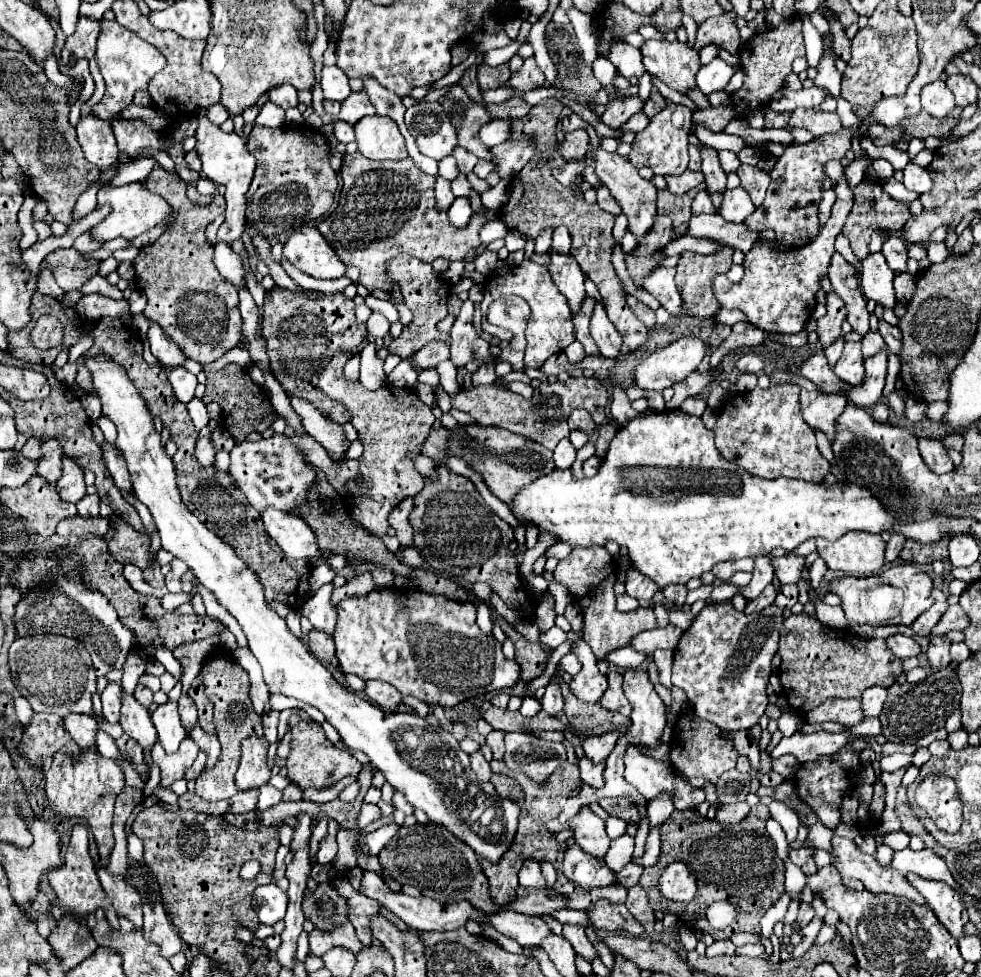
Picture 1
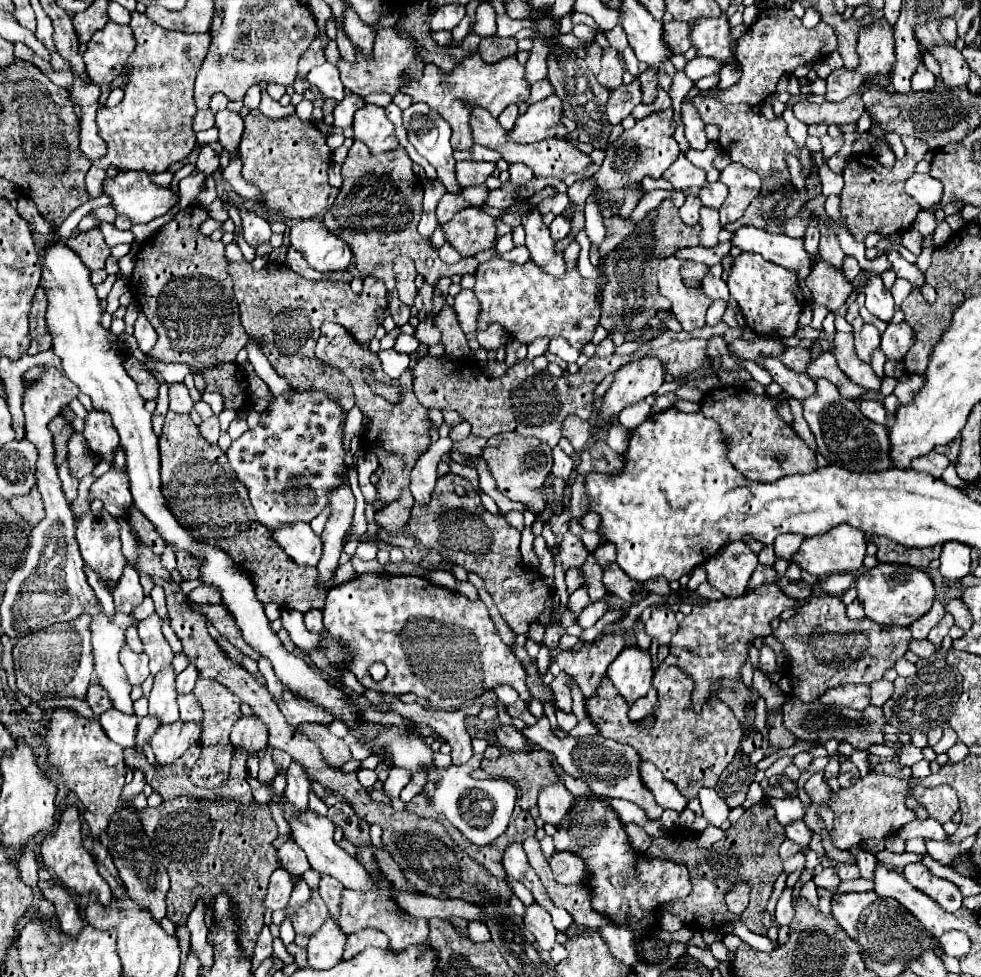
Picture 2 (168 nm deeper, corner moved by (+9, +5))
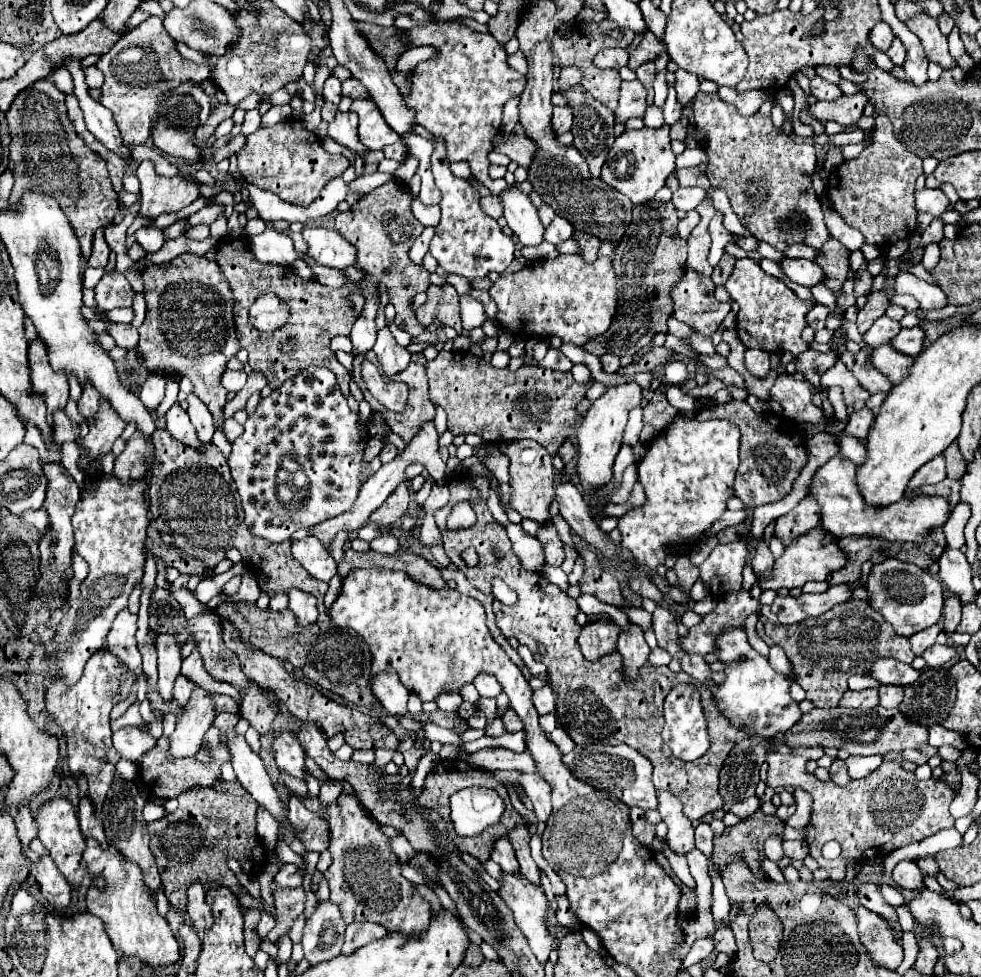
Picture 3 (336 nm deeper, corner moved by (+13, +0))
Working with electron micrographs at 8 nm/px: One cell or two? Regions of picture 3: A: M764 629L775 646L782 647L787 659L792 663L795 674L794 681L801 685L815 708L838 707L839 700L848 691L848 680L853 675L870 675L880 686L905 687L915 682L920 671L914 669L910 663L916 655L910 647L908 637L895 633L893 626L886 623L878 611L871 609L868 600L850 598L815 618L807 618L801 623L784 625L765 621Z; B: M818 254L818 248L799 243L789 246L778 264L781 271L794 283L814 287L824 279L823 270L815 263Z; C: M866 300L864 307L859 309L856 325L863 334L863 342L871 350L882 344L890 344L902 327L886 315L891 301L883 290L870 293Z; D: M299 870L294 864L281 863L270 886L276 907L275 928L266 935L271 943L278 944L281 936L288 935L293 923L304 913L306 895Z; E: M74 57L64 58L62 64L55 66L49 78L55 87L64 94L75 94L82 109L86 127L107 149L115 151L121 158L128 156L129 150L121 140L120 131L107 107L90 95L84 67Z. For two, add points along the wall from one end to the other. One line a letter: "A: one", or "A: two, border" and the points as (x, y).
A: two, border (909, 664), (896, 658), (882, 657), (878, 658), (871, 665), (868, 674)
B: two, border (784, 256), (790, 255), (814, 261)
C: two, border (885, 314), (882, 314), (864, 334)
D: two, border (274, 881), (279, 887), (287, 887), (289, 889), (301, 887)
E: two, border (62, 64), (71, 77), (73, 93)

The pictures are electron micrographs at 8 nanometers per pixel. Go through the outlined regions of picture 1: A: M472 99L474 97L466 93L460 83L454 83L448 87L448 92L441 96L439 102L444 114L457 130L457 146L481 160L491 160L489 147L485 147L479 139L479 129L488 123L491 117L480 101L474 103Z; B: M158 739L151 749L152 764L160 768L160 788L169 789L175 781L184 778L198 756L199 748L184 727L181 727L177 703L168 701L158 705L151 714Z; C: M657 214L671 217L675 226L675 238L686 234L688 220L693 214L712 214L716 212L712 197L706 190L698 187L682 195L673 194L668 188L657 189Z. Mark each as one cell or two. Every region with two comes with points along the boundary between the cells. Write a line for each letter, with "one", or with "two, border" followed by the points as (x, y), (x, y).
A: one
B: two, border (187, 736), (170, 753), (157, 742)
C: two, border (700, 190), (692, 198), (690, 204), (690, 212), (692, 214)

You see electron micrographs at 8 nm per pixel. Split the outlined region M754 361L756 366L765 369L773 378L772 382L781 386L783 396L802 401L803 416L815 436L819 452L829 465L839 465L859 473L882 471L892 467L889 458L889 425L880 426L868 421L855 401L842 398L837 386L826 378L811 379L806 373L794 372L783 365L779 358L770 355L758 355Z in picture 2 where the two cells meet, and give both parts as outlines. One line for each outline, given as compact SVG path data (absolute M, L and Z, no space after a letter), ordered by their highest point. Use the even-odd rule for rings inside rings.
M758 355L754 360L756 366L765 371L782 388L783 396L791 396L797 400L804 400L815 392L815 383L807 374L797 373L783 365L781 360L770 355Z
M812 378L812 380L816 389L812 395L808 395L808 398L802 400L803 416L815 436L819 452L828 464L846 467L848 470L859 473L891 468L888 442L889 425L875 425L875 422L864 418L855 401L842 398L839 389L830 380L826 378Z

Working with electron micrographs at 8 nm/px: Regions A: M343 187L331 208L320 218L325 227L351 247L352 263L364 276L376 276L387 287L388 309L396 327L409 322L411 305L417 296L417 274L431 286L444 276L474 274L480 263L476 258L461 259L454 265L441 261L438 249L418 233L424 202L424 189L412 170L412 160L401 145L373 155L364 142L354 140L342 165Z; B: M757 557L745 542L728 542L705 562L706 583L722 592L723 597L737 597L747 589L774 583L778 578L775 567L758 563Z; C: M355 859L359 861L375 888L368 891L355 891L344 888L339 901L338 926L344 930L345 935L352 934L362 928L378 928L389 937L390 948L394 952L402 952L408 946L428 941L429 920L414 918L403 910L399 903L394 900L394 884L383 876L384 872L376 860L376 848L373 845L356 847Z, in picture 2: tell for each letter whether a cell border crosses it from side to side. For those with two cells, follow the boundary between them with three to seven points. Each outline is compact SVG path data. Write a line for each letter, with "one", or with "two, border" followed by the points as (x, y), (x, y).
A: two, border (418, 273), (406, 255), (400, 254), (393, 260), (398, 299), (410, 305)
B: two, border (757, 562), (748, 579), (748, 588)
C: one

